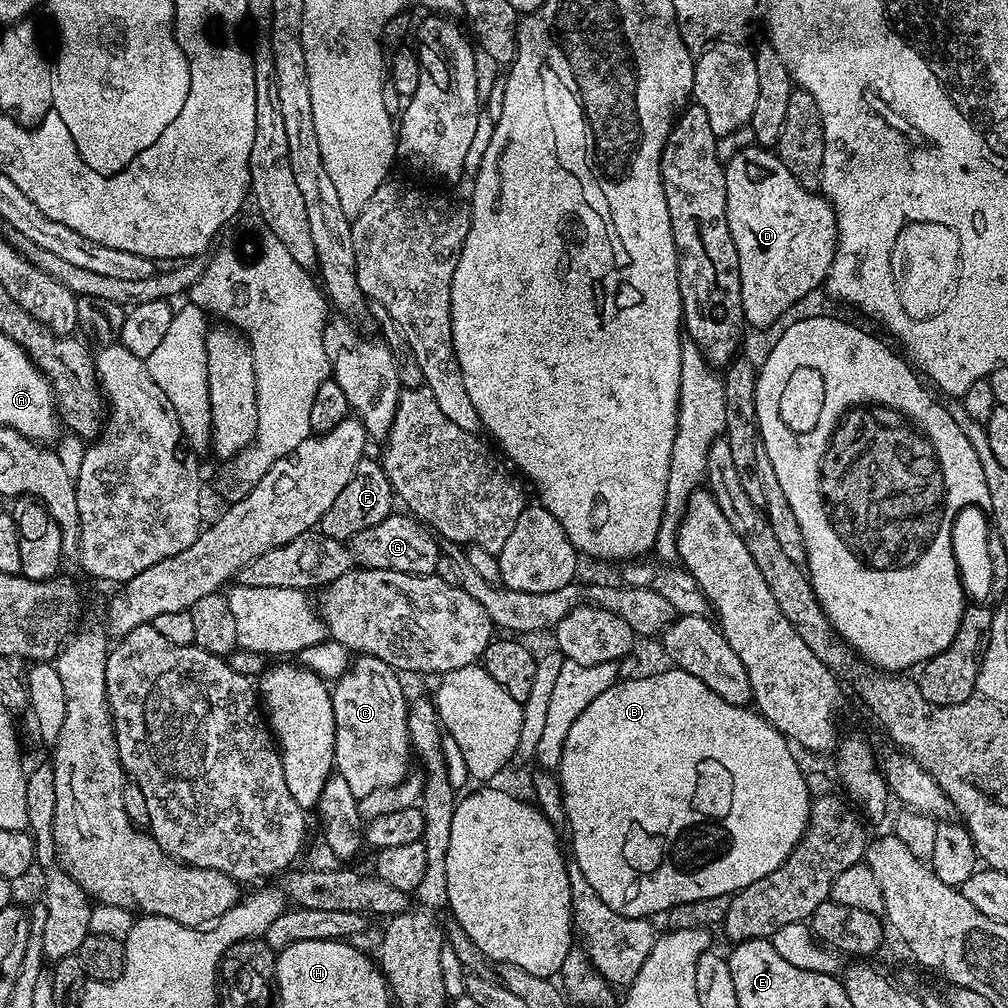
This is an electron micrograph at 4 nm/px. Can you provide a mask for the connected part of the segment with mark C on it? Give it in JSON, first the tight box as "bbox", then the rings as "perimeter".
{"bbox":[331,654,410,798],"perimeter":[[[360,654],[349,663],[347,670],[335,681],[334,687],[331,689],[332,705],[334,706],[334,722],[336,723],[335,771],[342,778],[346,778],[346,783],[349,784],[350,790],[354,790],[354,794],[358,798],[370,794],[372,790],[393,788],[395,784],[402,782],[405,776],[409,775],[408,756],[410,760],[410,745],[408,743],[408,705],[410,700],[409,697],[404,697],[404,688],[400,685],[399,679],[401,680],[401,677],[398,675],[396,669],[391,668],[386,662],[382,662],[382,658],[374,658],[373,656]]]}

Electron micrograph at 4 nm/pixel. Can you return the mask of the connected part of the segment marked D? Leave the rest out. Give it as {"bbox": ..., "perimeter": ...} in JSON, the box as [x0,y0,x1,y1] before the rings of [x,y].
{"bbox":[724,146,836,329],"perimeter":[[[753,146],[742,149],[736,153],[734,158],[724,164],[724,177],[726,178],[726,222],[730,226],[730,238],[734,238],[734,250],[738,250],[738,274],[742,282],[742,310],[744,311],[744,322],[749,329],[768,328],[779,316],[784,316],[799,300],[804,300],[816,287],[823,285],[828,278],[828,271],[834,262],[836,253],[836,215],[832,209],[832,203],[827,200],[819,191],[802,187],[782,166],[779,156],[775,151],[764,146]]]}

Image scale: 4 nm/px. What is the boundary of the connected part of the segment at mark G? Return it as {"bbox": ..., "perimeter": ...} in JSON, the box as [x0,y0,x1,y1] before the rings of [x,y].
{"bbox":[350,515,442,576],"perimeter":[[[390,515],[378,522],[378,526],[370,526],[370,530],[354,534],[350,541],[353,561],[366,568],[398,570],[419,576],[433,575],[438,566],[438,558],[442,554],[442,548],[436,545],[437,537],[415,516],[403,515]]]}

